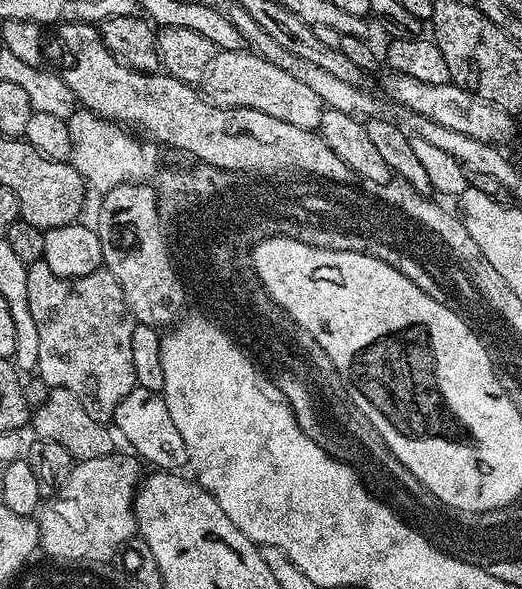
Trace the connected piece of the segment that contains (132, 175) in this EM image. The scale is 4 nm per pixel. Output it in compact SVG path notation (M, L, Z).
M82 107L77 108L67 122L69 131L72 133L73 149L79 149L85 143L95 153L91 157L93 171L89 173L87 169L79 170L90 188L95 187L97 192L104 193L121 183L138 182L145 177L148 170L145 153L142 147L124 132L126 130L122 126L110 120L101 119L93 111Z

